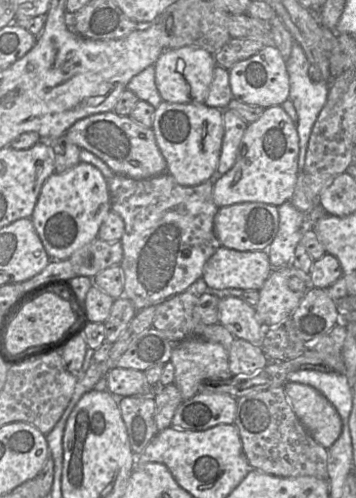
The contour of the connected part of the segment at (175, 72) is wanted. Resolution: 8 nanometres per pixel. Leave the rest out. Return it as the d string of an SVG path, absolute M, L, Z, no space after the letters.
M193 46L164 50L154 64L155 84L163 101L180 104L202 104L210 89L214 69L214 55Z

